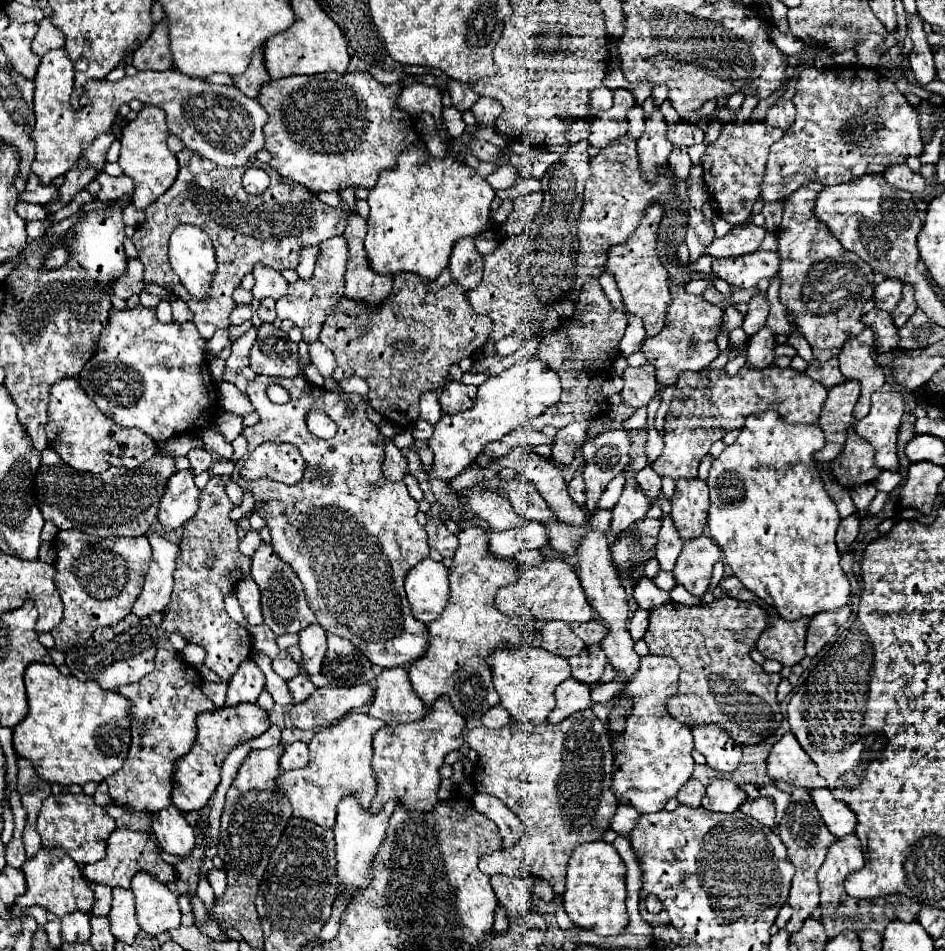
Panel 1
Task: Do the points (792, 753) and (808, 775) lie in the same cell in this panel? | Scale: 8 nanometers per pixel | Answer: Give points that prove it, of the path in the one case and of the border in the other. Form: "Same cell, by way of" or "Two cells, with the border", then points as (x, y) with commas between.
Same cell, by way of (798, 766)

